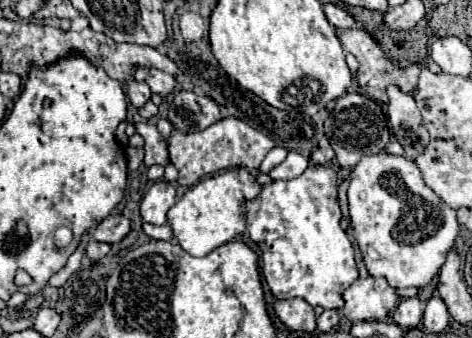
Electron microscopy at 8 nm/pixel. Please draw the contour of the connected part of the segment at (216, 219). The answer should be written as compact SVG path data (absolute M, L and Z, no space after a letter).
M242 168L242 178L240 178L240 170L226 170L224 174L214 174L186 190L186 194L168 210L168 224L172 226L178 244L188 254L206 256L218 246L244 234L246 214L248 214L246 202L258 198L260 192L262 186L246 168Z

